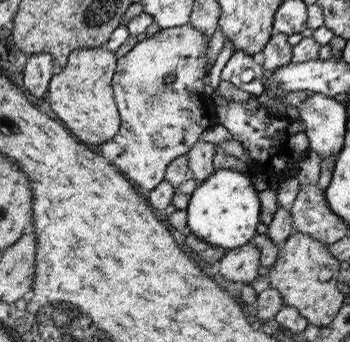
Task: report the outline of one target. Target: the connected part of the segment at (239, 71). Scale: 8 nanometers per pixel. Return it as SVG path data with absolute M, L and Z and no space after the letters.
M242 51L233 53L220 71L220 79L235 85L236 89L258 97L262 94L264 70L259 59L250 57Z

